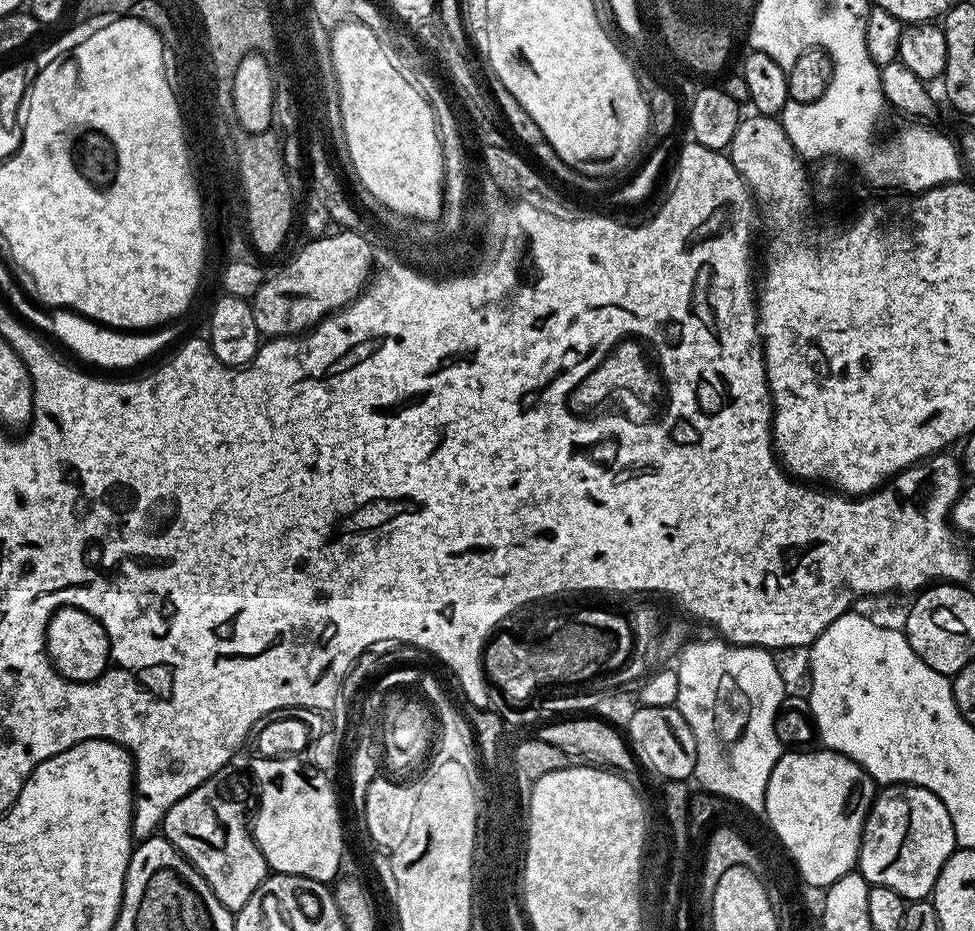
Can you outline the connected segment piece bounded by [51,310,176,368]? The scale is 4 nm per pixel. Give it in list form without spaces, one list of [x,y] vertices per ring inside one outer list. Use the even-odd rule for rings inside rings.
[[[56,310],[51,313],[52,332],[77,356],[88,364],[97,364],[100,368],[132,368],[143,360],[160,352],[175,338],[175,327],[161,326],[155,330],[117,330],[106,328],[95,320],[81,316],[71,310]]]

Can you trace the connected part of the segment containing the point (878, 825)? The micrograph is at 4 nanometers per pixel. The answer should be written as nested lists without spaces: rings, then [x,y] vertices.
[[[894,784],[872,801],[860,839],[858,871],[869,885],[886,886],[905,901],[927,900],[942,866],[955,851],[954,826],[940,799],[913,784]]]

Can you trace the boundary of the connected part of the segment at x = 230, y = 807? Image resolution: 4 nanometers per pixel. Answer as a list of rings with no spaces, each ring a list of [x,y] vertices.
[[[216,778],[207,780],[174,802],[164,816],[162,832],[202,873],[218,902],[235,914],[245,911],[253,903],[252,895],[259,890],[260,883],[270,876],[270,869],[252,837],[249,821],[244,821],[239,806],[230,797],[224,796],[218,781]]]

